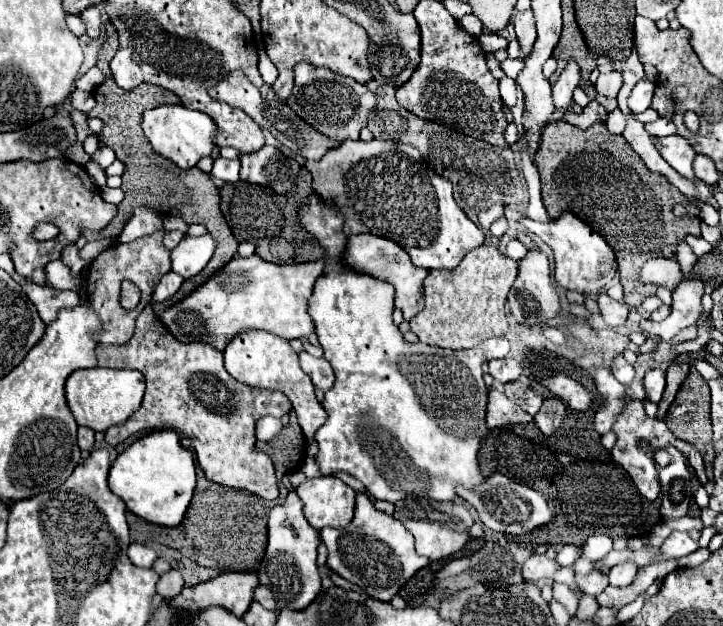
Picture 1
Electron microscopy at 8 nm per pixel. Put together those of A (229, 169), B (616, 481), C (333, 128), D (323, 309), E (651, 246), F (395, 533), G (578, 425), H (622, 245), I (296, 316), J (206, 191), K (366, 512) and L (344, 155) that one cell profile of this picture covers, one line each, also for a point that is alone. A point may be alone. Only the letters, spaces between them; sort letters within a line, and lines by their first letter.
A
B G
C
D
E H
F K
I
J
L

